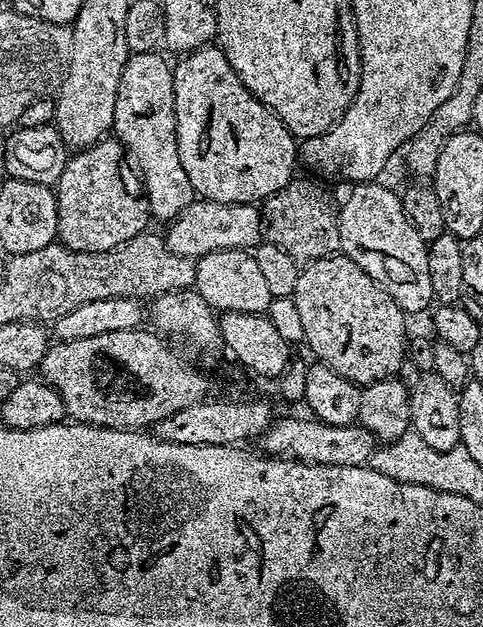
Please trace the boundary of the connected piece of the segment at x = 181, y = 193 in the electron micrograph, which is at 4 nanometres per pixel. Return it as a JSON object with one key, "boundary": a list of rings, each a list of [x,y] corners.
{"boundary":[[[129,53],[126,68],[122,68],[122,80],[118,80],[118,96],[114,100],[114,124],[112,130],[127,157],[136,161],[140,174],[144,177],[143,197],[148,203],[148,212],[153,219],[163,224],[171,223],[181,212],[194,201],[194,191],[190,184],[190,176],[186,176],[186,168],[182,168],[182,160],[178,160],[178,144],[176,143],[176,113],[174,112],[174,76],[172,66],[163,58],[163,53],[150,54]]]}

